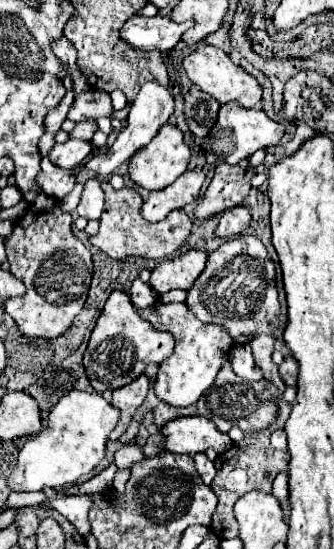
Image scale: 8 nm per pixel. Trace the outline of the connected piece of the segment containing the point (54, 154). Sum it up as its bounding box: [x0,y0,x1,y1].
[49,139,93,169]

